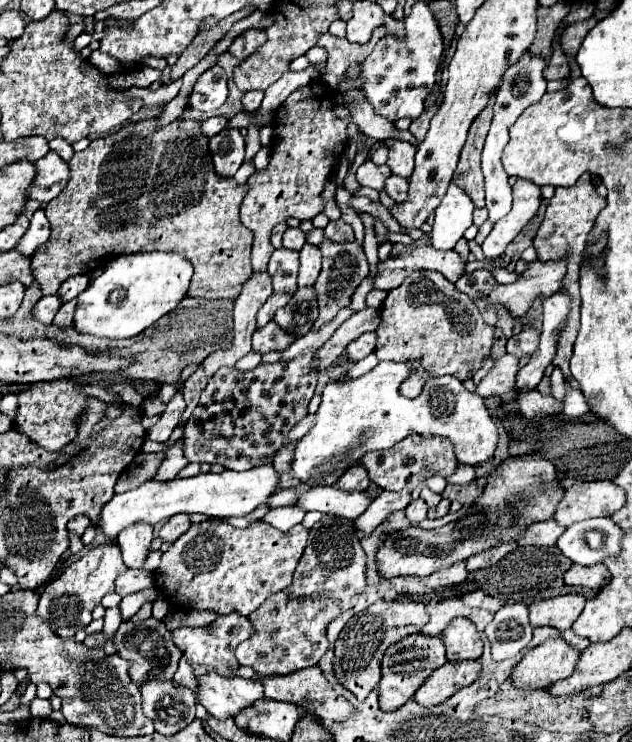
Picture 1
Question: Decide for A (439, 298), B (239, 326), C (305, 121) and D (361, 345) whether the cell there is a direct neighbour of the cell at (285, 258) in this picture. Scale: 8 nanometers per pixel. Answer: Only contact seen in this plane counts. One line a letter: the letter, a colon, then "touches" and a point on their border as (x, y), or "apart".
A: apart
B: touches (271, 281)
C: touches (268, 259)
D: apart

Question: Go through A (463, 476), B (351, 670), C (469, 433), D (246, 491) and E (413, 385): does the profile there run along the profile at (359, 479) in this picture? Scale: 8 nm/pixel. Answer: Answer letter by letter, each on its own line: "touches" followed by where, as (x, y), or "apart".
A: apart
B: apart
C: touches (344, 471)
D: apart
E: apart

